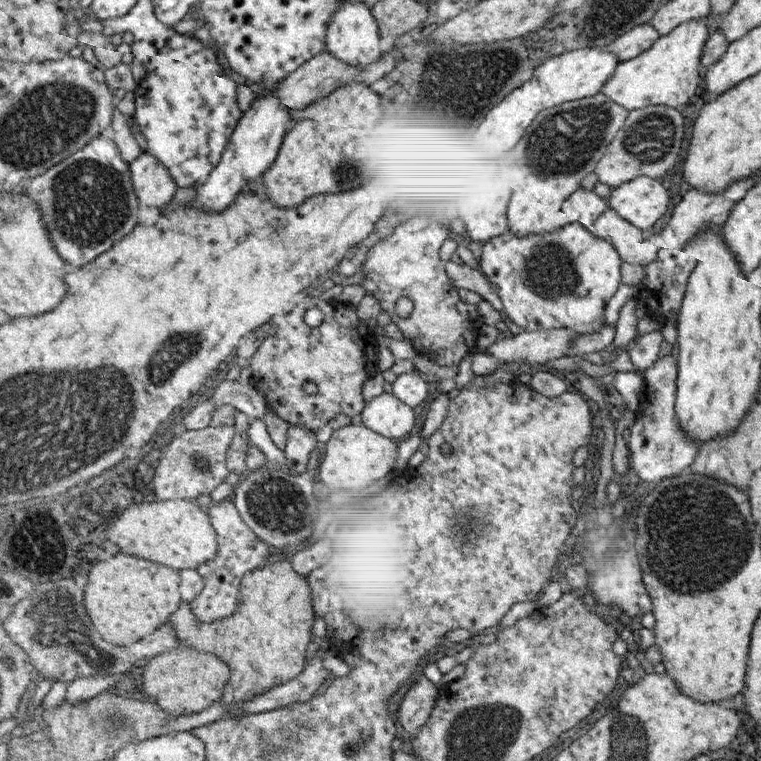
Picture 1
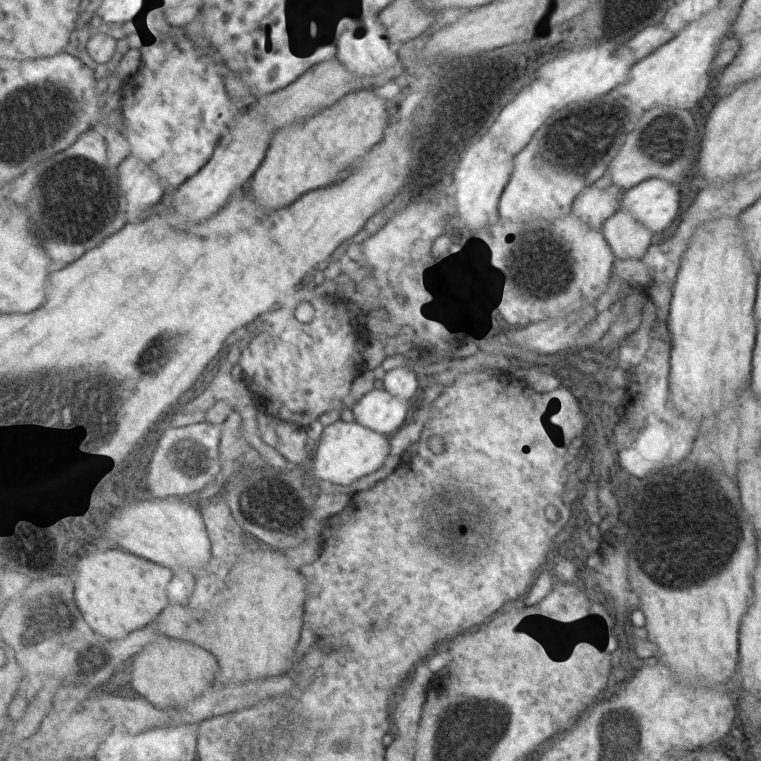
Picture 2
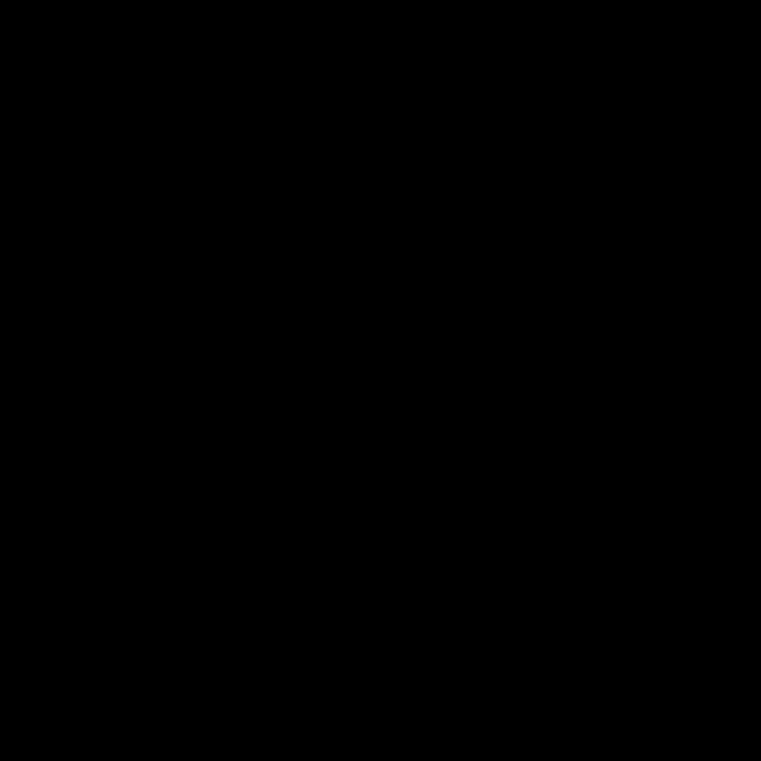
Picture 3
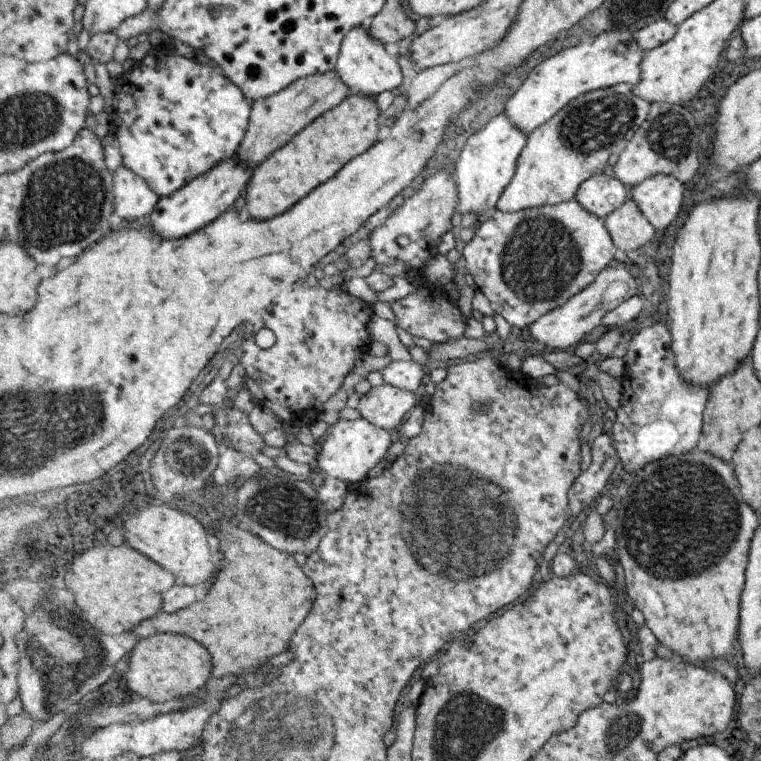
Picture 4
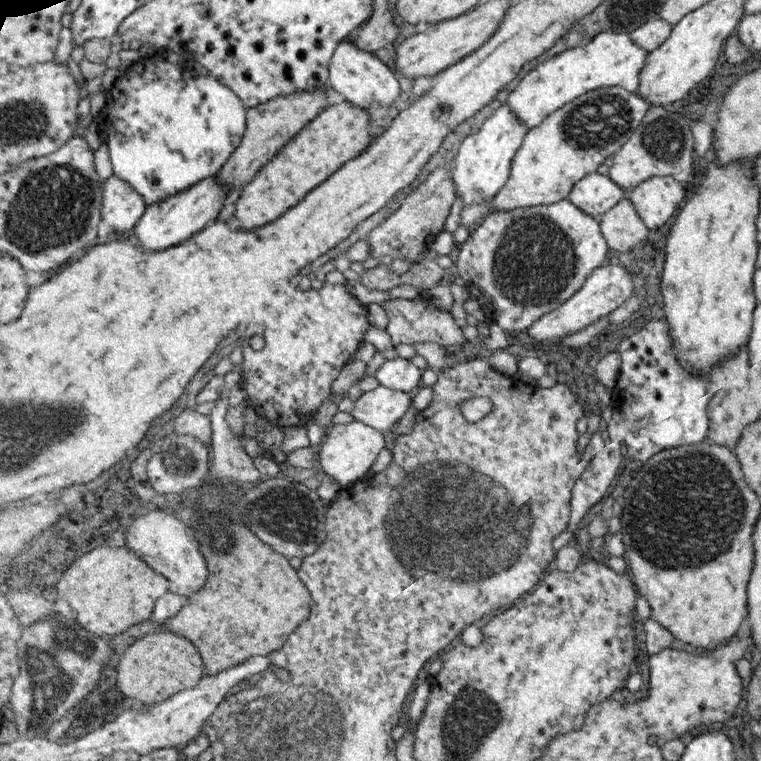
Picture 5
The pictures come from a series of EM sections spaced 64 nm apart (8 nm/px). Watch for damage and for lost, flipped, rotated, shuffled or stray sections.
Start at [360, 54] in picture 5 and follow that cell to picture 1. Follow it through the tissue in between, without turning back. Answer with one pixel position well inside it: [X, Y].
[354, 36]

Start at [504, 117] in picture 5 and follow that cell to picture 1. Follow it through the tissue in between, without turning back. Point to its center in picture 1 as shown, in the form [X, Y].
[483, 205]

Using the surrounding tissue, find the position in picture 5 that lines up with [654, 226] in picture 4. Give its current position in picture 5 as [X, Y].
[648, 231]

